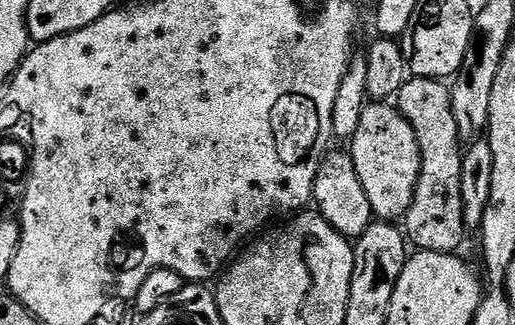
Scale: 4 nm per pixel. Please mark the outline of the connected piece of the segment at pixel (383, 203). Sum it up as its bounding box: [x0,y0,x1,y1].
[349,102,421,222]

